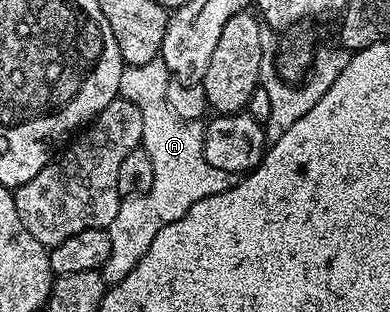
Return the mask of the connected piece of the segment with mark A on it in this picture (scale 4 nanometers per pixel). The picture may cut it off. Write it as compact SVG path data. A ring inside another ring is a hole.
M161 57L153 58L148 64L126 66L120 76L119 95L136 104L144 119L140 146L152 160L154 179L148 193L139 194L136 198L122 198L118 203L116 220L112 220L108 228L112 252L100 271L107 287L120 284L120 280L124 280L124 276L140 264L140 256L148 252L160 228L172 224L172 220L180 220L180 216L184 216L192 204L204 200L204 196L216 196L216 192L224 192L232 185L232 175L208 164L204 154L206 140L203 123L181 118L172 112L166 99L166 84L171 78Z

